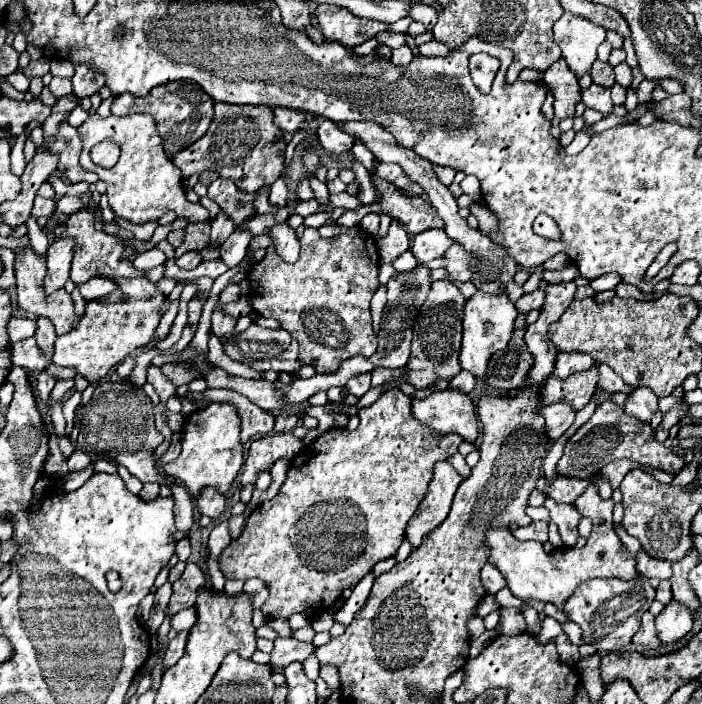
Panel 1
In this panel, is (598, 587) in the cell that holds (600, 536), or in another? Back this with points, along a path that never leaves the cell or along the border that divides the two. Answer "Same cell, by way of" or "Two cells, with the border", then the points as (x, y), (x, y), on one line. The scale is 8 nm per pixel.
Two cells, with the border (562, 610), (565, 602), (573, 595), (579, 584), (585, 583), (587, 580), (592, 580), (593, 578), (618, 578), (619, 580), (629, 581), (638, 575)

